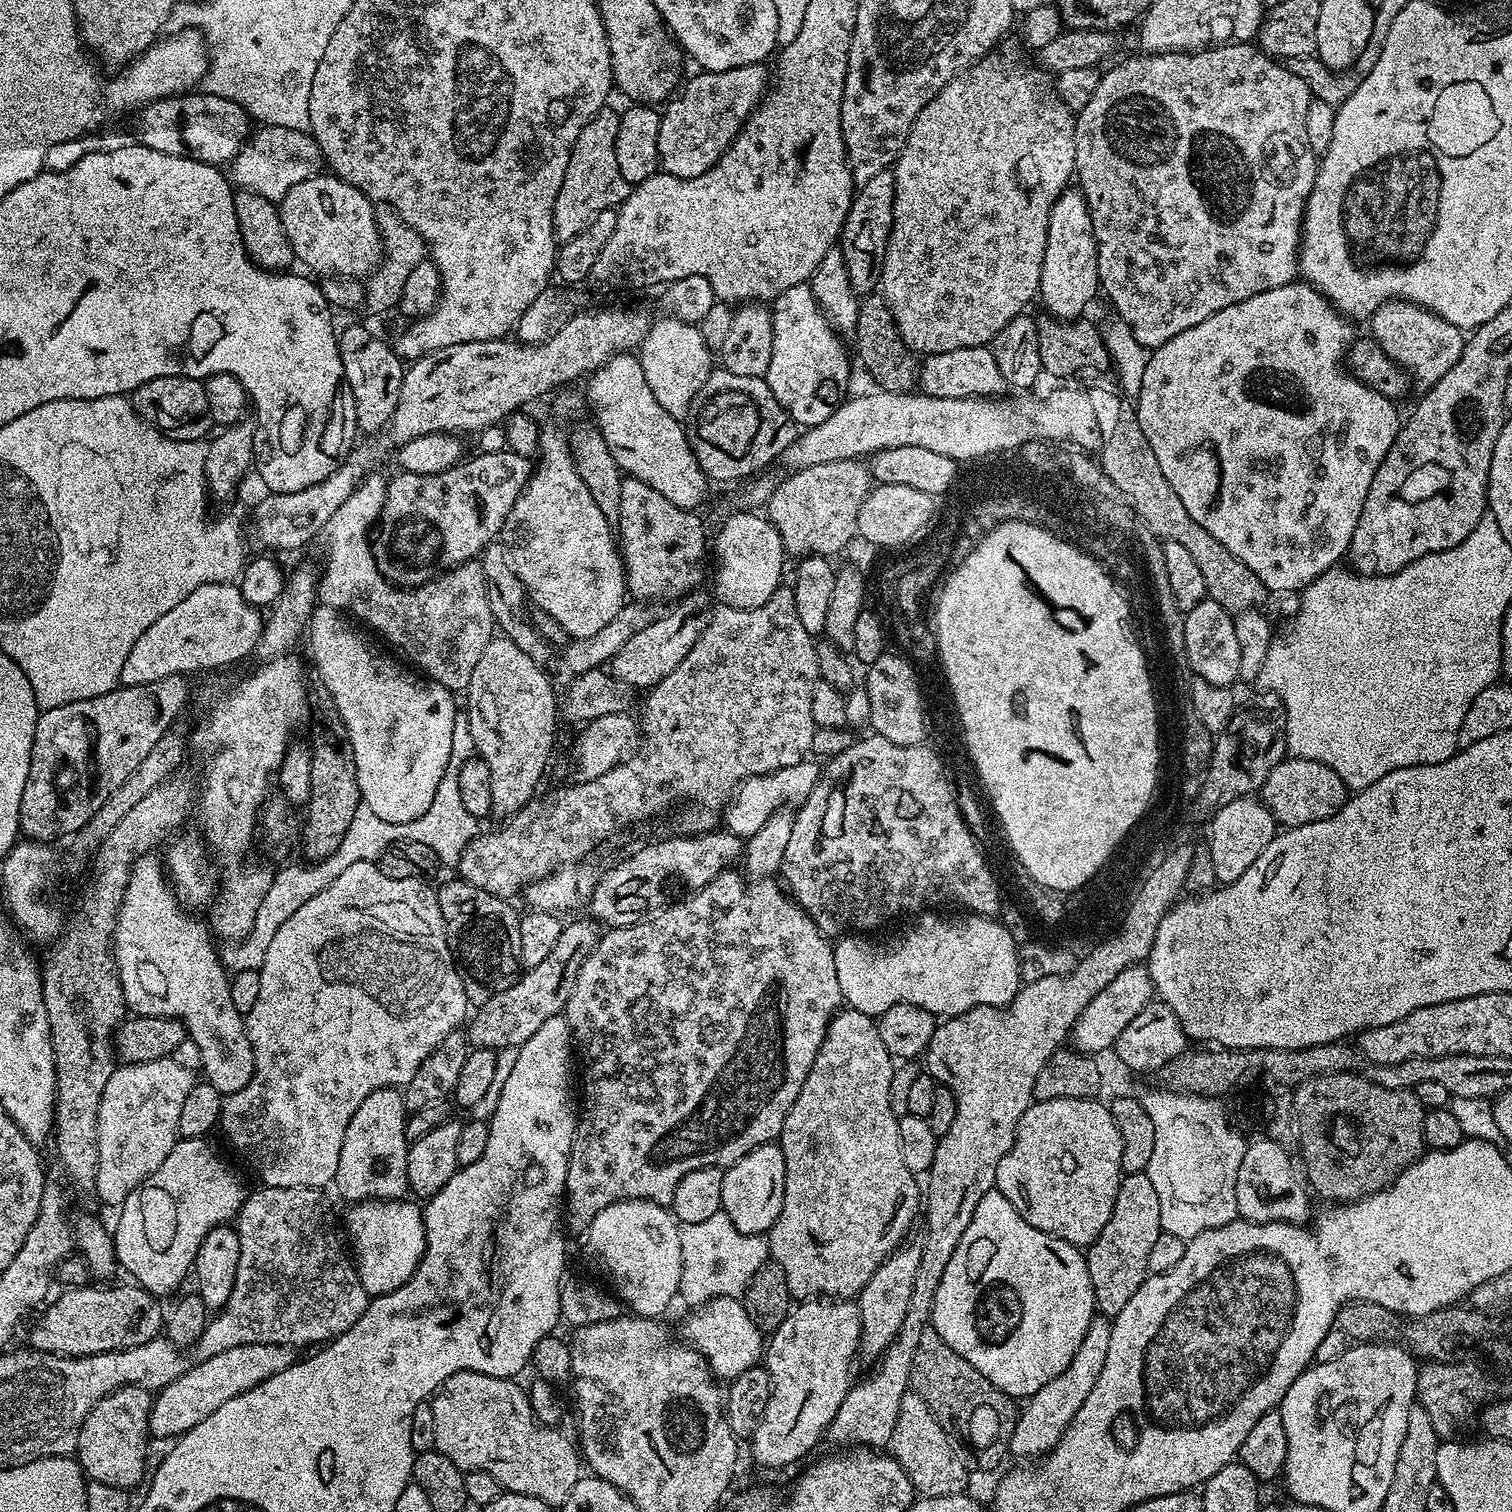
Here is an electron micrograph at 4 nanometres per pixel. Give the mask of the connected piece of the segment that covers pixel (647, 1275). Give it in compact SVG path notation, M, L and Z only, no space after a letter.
M619 1200L617 1204L611 1204L601 1210L599 1214L592 1219L592 1223L588 1225L586 1229L586 1237L588 1236L588 1256L596 1263L596 1268L600 1272L604 1272L606 1279L612 1283L611 1291L615 1293L617 1297L625 1305L629 1304L631 1311L638 1316L647 1316L649 1318L663 1317L663 1312L667 1310L672 1304L672 1299L677 1299L680 1290L680 1279L682 1278L682 1246L680 1245L680 1229L681 1225L678 1223L675 1216L665 1205L655 1204L649 1200Z

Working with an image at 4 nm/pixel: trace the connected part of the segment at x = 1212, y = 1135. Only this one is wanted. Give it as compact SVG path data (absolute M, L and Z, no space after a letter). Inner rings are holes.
M1187 1090L1167 1091L1143 1093L1139 1097L1142 1106L1146 1106L1146 1114L1150 1114L1150 1122L1154 1122L1154 1154L1150 1154L1146 1171L1158 1194L1161 1229L1187 1242L1206 1230L1221 1228L1237 1219L1234 1193L1243 1158L1241 1133L1233 1129L1225 1109L1220 1109L1215 1099Z

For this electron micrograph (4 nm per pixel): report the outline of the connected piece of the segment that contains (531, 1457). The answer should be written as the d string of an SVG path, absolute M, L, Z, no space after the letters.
M459 1372L450 1378L446 1378L430 1400L432 1413L434 1414L435 1451L441 1452L446 1458L450 1458L450 1462L454 1462L454 1466L458 1466L463 1473L482 1470L486 1474L494 1474L494 1478L498 1478L498 1482L504 1492L517 1492L523 1496L533 1496L553 1506L562 1505L566 1502L570 1490L574 1490L574 1486L582 1478L582 1471L580 1472L580 1468L582 1469L581 1453L578 1451L577 1445L573 1443L573 1441L572 1445L571 1442L560 1433L560 1430L557 1430L555 1427L544 1427L543 1424L536 1419L535 1414L532 1412L529 1393L525 1391L524 1388L520 1389L516 1383L517 1381L512 1378L503 1380L502 1378L487 1376L481 1372Z

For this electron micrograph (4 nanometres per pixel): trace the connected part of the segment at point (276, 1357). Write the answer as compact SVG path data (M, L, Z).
M243 1344L230 1350L222 1350L222 1354L214 1354L214 1358L206 1358L193 1363L174 1382L155 1393L152 1410L148 1413L148 1431L153 1437L172 1436L179 1438L198 1422L210 1418L218 1406L226 1406L230 1398L248 1392L258 1386L274 1373L286 1370L293 1362L293 1349L278 1344Z

